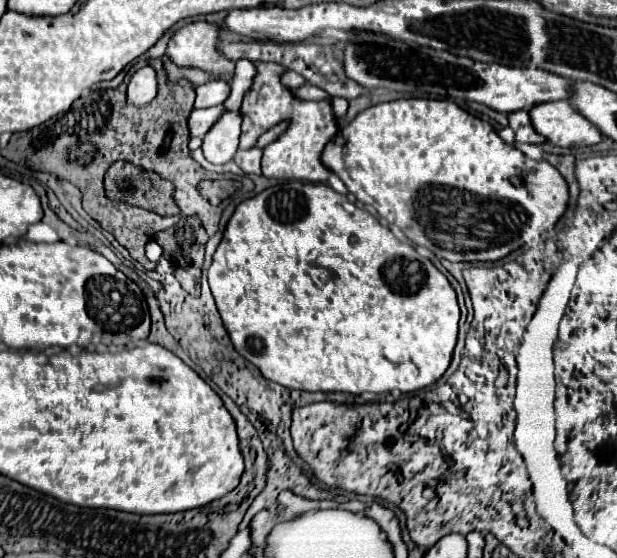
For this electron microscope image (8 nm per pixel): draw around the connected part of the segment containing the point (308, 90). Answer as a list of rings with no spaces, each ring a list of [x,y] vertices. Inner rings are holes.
[[[305,85],[305,87],[297,89],[297,95],[299,95],[301,99],[309,99],[309,101],[323,101],[323,99],[331,101],[331,99],[333,99],[333,97],[329,97],[323,89],[317,89],[317,87],[313,87],[313,85]]]

